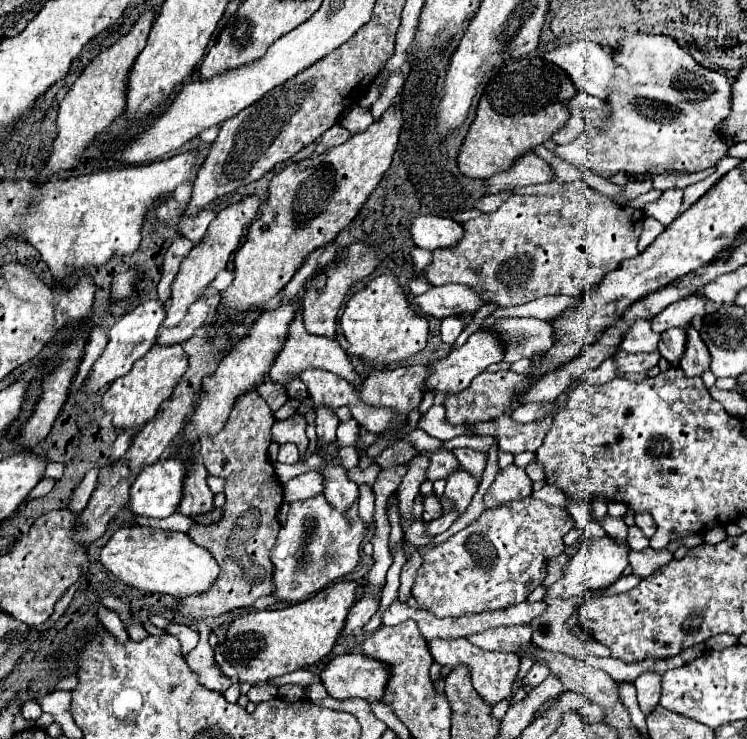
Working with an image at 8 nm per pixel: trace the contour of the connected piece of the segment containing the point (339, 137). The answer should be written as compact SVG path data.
M335 124L333 128L329 128L329 130L321 136L319 144L315 146L315 154L323 154L327 148L339 146L339 144L343 144L347 138L349 138L349 132L347 132L341 124Z

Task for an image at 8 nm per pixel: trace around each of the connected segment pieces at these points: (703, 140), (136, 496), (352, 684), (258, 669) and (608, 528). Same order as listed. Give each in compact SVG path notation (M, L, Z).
M633 34L623 36L615 50L613 60L623 66L629 74L627 80L613 78L607 86L609 122L593 138L589 134L579 134L569 144L555 146L553 154L585 174L599 174L601 178L611 178L613 174L635 176L655 176L661 170L679 172L701 172L715 166L723 156L727 156L729 146L721 140L717 126L729 116L731 108L731 84L727 76L703 68L689 56L671 36L657 34Z
M167 458L165 462L157 460L157 462L145 466L143 472L137 474L135 482L129 488L129 508L137 516L151 516L151 518L171 516L181 502L185 474L187 474L187 466L181 458Z
M363 654L335 656L319 674L327 694L335 700L379 700L389 680L389 668Z
M337 582L319 590L305 602L277 610L249 612L235 618L229 624L225 642L213 648L215 664L223 676L237 676L239 682L249 682L253 686L319 662L331 652L339 632L343 630L345 616L355 604L355 588L355 582Z
M605 516L599 520L601 528L607 532L607 536L615 538L615 540L625 540L627 538L627 526L621 518L611 518L611 516Z

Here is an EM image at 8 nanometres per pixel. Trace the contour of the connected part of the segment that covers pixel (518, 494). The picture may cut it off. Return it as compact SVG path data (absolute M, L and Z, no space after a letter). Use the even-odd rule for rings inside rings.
M509 464L507 468L501 468L495 476L495 482L485 494L485 506L495 508L509 500L521 500L531 496L531 480L525 474L523 468Z

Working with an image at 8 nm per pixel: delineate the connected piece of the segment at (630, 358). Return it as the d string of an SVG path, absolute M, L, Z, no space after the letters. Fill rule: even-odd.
M617 352L615 354L615 364L619 374L639 374L647 372L659 362L659 352L653 354L629 354L629 352Z

